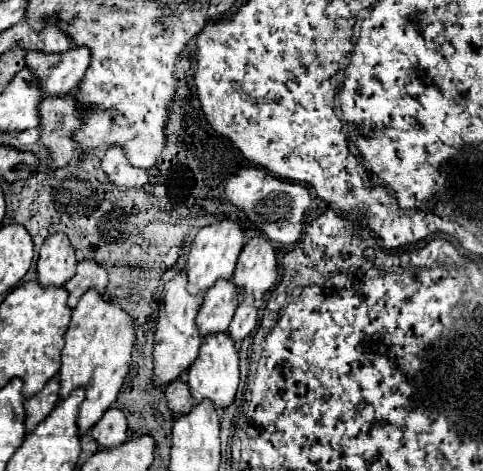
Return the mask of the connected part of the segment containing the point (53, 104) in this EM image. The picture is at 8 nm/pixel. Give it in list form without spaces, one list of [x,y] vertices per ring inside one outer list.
[[[71,92],[69,96],[47,96],[39,104],[39,116],[41,116],[41,126],[43,126],[43,136],[39,142],[49,150],[53,158],[53,168],[67,166],[75,158],[77,140],[73,140],[73,132],[81,128],[81,120],[85,118],[85,108],[77,112],[77,100],[73,100],[73,94],[75,92]]]

